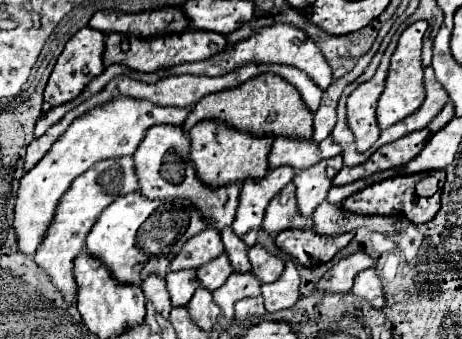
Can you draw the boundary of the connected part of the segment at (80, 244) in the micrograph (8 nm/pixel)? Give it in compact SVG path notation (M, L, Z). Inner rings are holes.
M121 156L111 160L101 160L99 164L93 164L83 176L71 184L71 188L63 194L63 200L59 200L59 206L55 210L55 218L51 226L47 228L47 234L37 248L35 262L51 276L53 284L63 292L65 302L75 302L77 298L77 284L73 276L73 260L75 256L85 248L85 238L89 230L93 228L99 214L115 202L119 196L125 196L129 192L139 190L139 180L135 174L135 162L133 156Z

